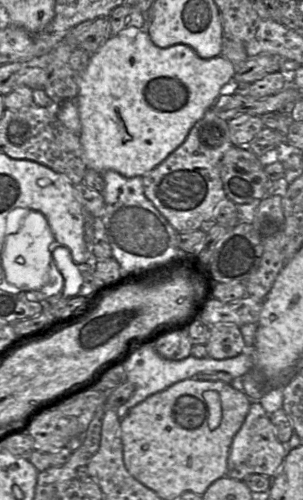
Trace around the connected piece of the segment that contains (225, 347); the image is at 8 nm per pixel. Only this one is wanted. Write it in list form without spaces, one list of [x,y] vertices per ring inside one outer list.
[[[215,324],[210,326],[210,336],[206,343],[208,357],[227,359],[246,350],[244,338],[235,324]]]

